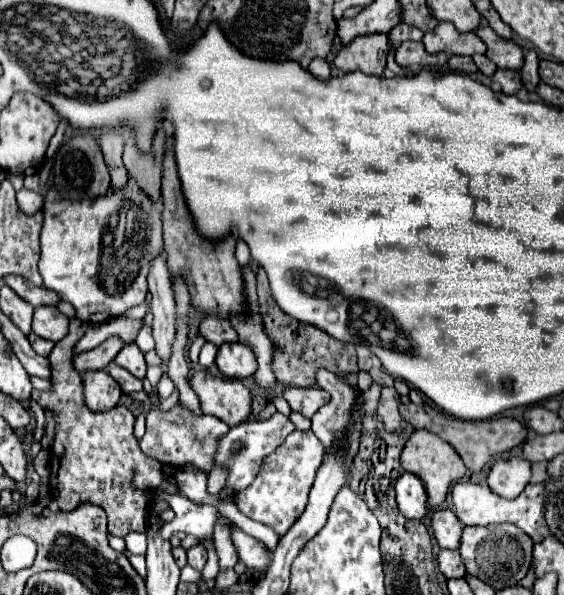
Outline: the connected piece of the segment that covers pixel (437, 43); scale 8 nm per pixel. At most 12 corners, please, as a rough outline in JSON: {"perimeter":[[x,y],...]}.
{"perimeter":[[439,22],[423,36],[429,54],[473,56],[485,52],[483,40]]}

